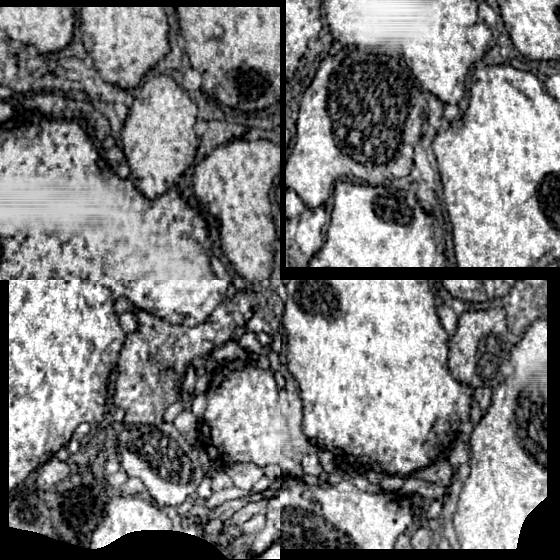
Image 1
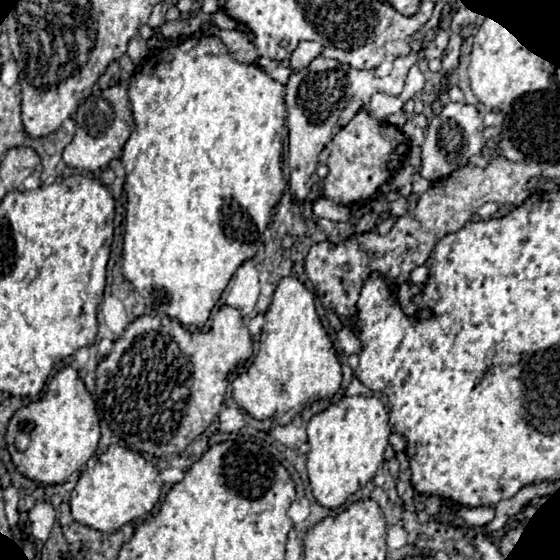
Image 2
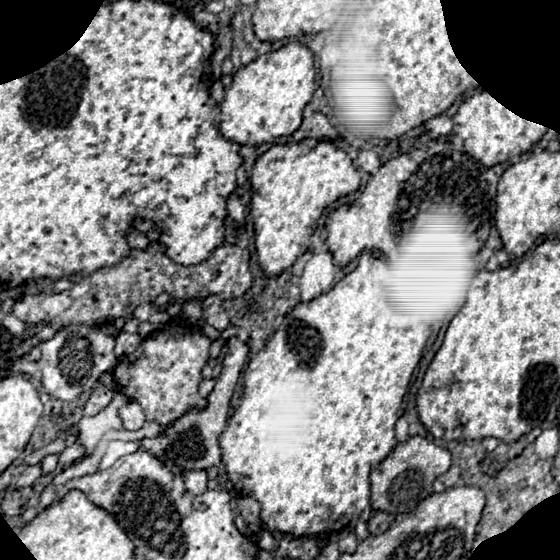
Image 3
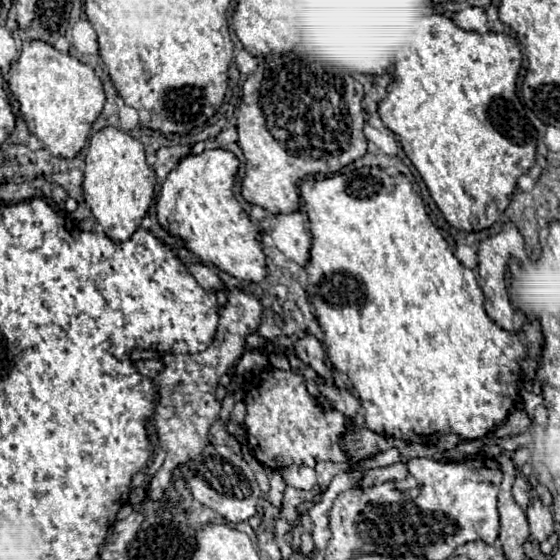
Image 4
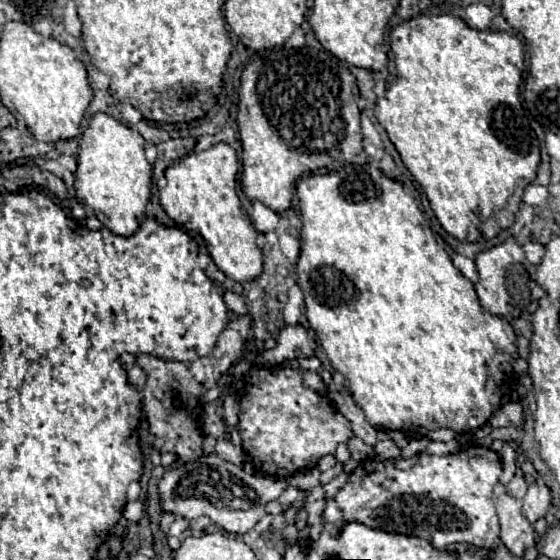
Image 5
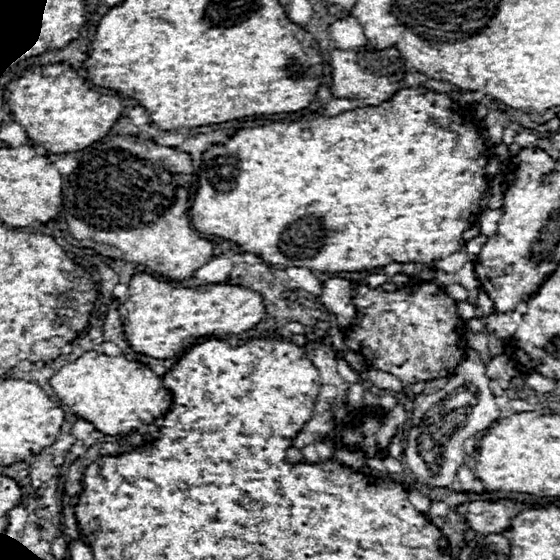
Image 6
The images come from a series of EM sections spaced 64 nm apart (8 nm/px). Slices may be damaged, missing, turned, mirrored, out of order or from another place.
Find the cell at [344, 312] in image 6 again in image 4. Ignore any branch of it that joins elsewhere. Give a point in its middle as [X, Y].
[310, 351]

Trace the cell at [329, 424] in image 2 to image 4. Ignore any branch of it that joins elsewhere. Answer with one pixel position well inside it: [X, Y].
[118, 189]

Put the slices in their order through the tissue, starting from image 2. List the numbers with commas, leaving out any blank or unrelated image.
2, 3, 4, 1, 5, 6

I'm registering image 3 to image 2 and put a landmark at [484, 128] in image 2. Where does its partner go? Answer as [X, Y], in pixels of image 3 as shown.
[40, 364]

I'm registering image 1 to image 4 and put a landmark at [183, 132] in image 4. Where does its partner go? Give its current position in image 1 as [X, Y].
[242, 115]

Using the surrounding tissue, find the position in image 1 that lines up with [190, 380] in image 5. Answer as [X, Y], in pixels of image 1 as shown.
[171, 343]

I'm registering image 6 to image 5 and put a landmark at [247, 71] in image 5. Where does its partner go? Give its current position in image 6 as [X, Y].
[75, 227]

